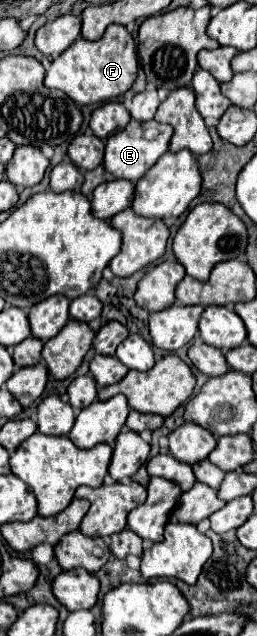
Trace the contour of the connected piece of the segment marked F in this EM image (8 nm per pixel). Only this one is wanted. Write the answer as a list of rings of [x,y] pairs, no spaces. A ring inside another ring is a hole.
[[[110,24],[104,36],[96,42],[78,38],[66,52],[52,60],[52,66],[46,72],[44,86],[56,88],[68,94],[76,104],[98,104],[122,96],[134,82],[138,72],[136,60],[136,42],[128,30],[120,24]]]

